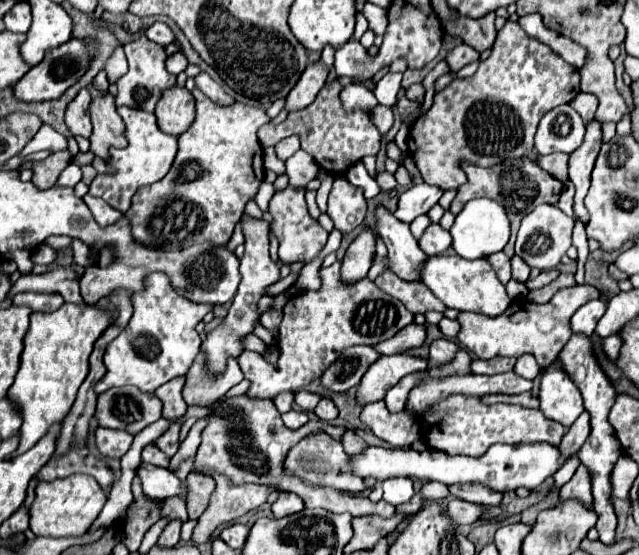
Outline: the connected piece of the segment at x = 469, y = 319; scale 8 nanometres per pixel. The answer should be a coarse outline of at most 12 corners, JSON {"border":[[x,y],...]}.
{"border":[[601,291],[515,299],[499,317],[459,313],[457,339],[479,359],[531,353],[547,369],[569,319]]}

